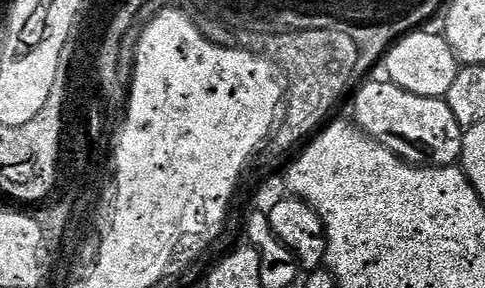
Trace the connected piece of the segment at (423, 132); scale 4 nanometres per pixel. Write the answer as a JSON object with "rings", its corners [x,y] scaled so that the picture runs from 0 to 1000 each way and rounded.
{"rings":[[[757,281],[732,323],[730,431],[779,503],[810,524],[843,573],[938,573],[955,538],[957,438],[942,427],[911,337],[852,330],[808,281]]]}

